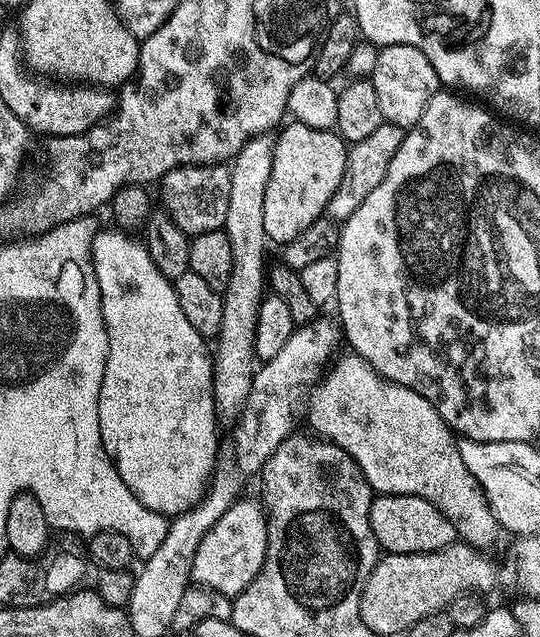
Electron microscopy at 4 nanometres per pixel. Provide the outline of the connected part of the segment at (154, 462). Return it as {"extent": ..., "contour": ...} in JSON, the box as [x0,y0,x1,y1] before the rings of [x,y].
{"extent":[90,230,220,517],"contour":[[[96,230],[90,248],[91,264],[95,267],[95,280],[99,286],[99,297],[101,299],[101,313],[103,314],[109,343],[105,377],[101,381],[101,393],[99,394],[101,441],[107,455],[114,462],[121,481],[125,481],[125,485],[129,485],[129,489],[137,497],[137,501],[141,501],[143,507],[148,507],[168,517],[174,517],[185,513],[202,498],[209,476],[215,469],[217,456],[220,454],[220,452],[218,453],[219,435],[215,432],[215,423],[217,424],[215,394],[211,384],[213,359],[209,354],[208,344],[201,337],[201,333],[197,333],[197,329],[193,329],[193,325],[189,325],[189,320],[185,318],[185,313],[181,310],[180,303],[177,302],[174,282],[166,279],[161,273],[161,269],[157,269],[157,265],[153,265],[153,257],[149,257],[146,246],[136,236],[135,240],[133,236],[126,235],[128,233],[126,230],[117,230],[119,231]]]}

